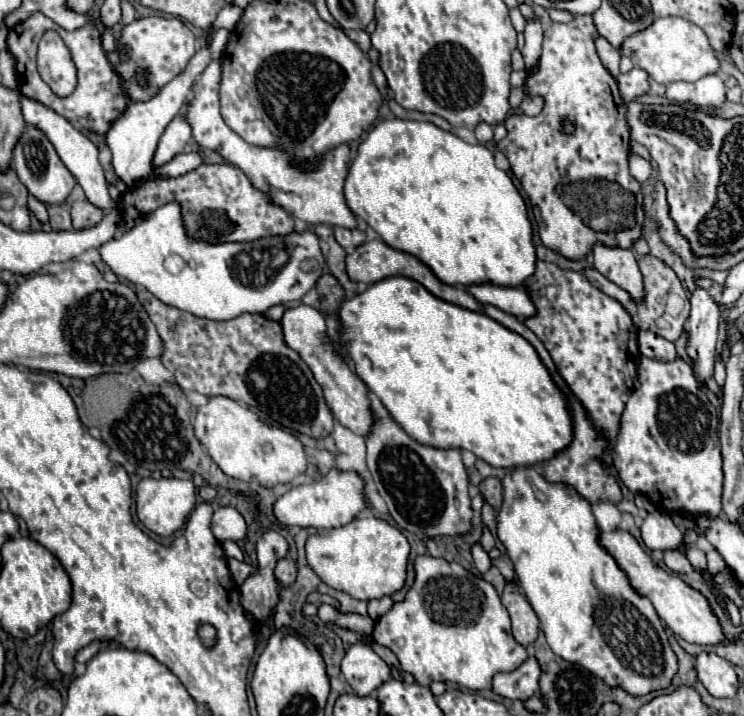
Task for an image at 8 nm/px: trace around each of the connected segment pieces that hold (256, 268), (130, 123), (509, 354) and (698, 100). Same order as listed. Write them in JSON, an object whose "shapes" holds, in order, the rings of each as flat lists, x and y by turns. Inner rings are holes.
{"shapes":[[[167,203,155,213,145,215,131,231,101,245,99,253,103,263,117,277,145,287,165,305,213,321,235,319,241,313,265,313,273,305,297,303,317,283,325,267,319,237,313,231,293,231,289,235,263,237,251,243,209,245,193,241,185,233,179,203],[171,255,183,259,179,273,169,273,165,269,165,259]],[[217,29,213,33,211,43,195,53,191,63,187,65,187,71,183,71,183,75,179,75,179,79,173,79,171,83,167,83,167,87,163,87,163,91,159,95,155,95,155,99,151,99,147,103,133,103,111,123,109,131,105,133,105,143,107,143,107,147,111,151,111,157,113,157,111,165,113,165,115,175,127,187,137,187,139,183,143,183,143,179,149,179,153,175,151,159,155,155,159,137,163,135,165,127,181,113,185,101,189,99,191,79,195,79,199,73,203,73,203,69,209,65,209,61,221,59,221,55,227,47,227,41,229,41,229,31,227,29]],[[387,277,381,279,373,285,369,285,363,293,345,299,339,307,339,353,347,355,355,363,355,373,357,377,363,379,363,383,381,399,381,403,387,407,391,417,405,429,407,435,411,435,417,443,437,447,437,449,467,449,473,451,479,459,487,461,493,467,525,467,525,465,535,465,541,463,543,459,549,459,559,451,559,447,567,447,567,439,571,439,571,419,567,419,567,403,563,403,563,393,555,387,551,381,547,369,543,367,539,355,535,355,535,349,531,343,527,343,521,335,509,331,495,319,463,309,459,305,447,303,443,299,437,299,431,295,421,283,409,279,409,277]],[[707,75,695,83,667,85,667,99,673,103,693,103,697,107,721,107,725,103,725,85,719,75]]]}

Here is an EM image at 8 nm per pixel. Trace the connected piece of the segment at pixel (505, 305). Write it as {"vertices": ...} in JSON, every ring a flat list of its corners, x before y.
{"vertices":[[475,283,467,285,467,291,481,303,489,303,499,307,505,313,511,313,519,319,523,315,531,315,535,307,531,307,531,299,527,299,527,291,523,287,501,287,495,283]]}

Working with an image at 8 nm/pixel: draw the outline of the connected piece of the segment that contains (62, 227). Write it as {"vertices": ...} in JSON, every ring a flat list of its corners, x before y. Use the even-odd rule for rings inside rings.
{"vertices":[[53,205,47,207,49,211,49,223,55,231,69,231,72,230,71,215,69,215,69,205]]}

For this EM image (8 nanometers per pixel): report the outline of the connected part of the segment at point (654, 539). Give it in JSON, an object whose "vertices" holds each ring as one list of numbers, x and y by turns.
{"vertices":[[663,511,647,513,641,525,641,537,649,549,659,549,659,551,665,551,667,547,679,549,683,543,681,529]]}

